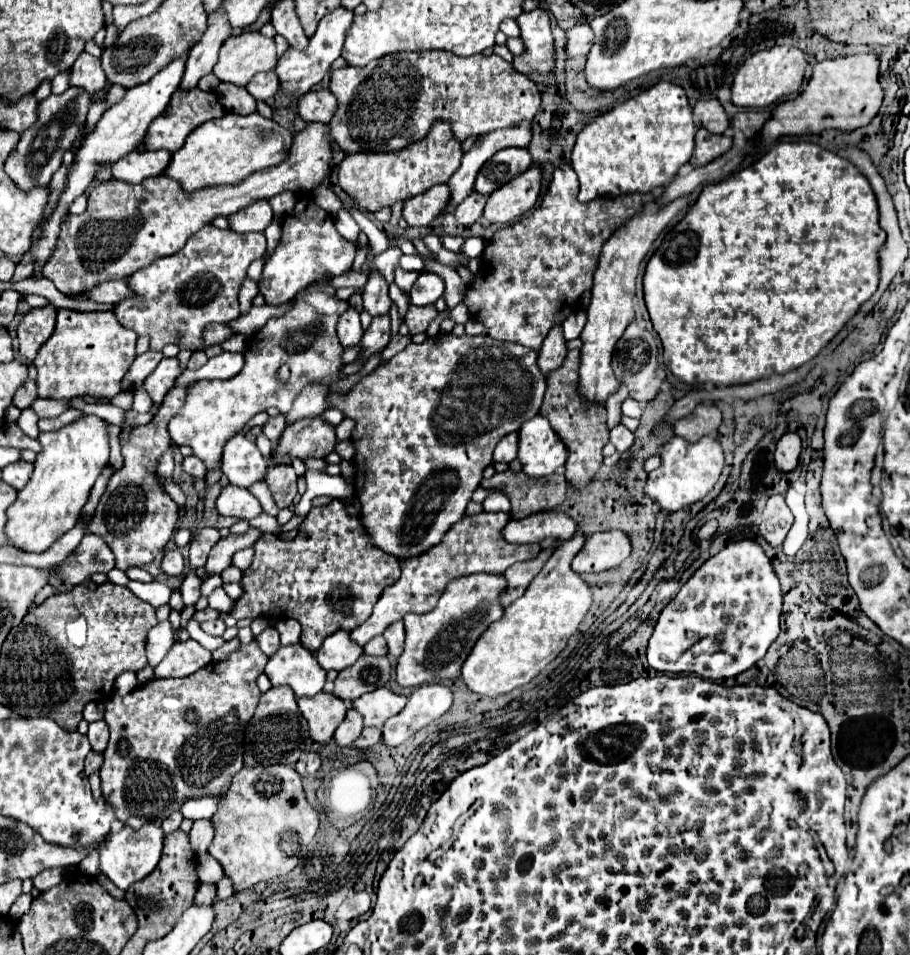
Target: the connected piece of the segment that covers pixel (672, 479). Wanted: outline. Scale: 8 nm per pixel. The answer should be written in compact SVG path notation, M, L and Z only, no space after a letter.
M704 436L698 442L690 444L684 438L672 438L660 448L662 464L648 474L646 494L652 496L666 512L676 512L688 504L702 500L718 482L718 476L724 466L722 446L714 436Z

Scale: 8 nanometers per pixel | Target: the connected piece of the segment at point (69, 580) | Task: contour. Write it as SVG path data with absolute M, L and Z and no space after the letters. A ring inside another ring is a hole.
M86 534L76 550L78 550L78 558L74 558L74 562L70 564L64 564L62 574L58 574L58 578L66 586L78 586L84 580L88 580L90 574L108 572L114 568L112 550L96 534Z

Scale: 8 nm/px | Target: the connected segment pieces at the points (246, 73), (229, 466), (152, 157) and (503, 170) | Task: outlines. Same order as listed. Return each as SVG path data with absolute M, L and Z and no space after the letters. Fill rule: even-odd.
M244 32L224 40L212 72L220 82L246 86L254 74L272 70L276 62L278 58L272 38L266 38L260 32Z
M234 434L222 452L222 472L228 476L230 484L248 488L266 474L266 460L258 452L256 444L244 434Z
M130 152L112 164L112 178L128 184L140 184L148 176L160 176L170 162L170 152Z
M526 148L500 150L482 166L474 188L476 188L476 192L488 196L496 188L510 182L512 178L524 174L530 166L532 166L532 158Z

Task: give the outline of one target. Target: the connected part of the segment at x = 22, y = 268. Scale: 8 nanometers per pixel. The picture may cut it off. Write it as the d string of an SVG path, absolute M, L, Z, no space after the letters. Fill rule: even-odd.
M22 258L22 262L16 266L16 272L14 272L10 284L16 284L16 282L20 282L24 278L30 278L30 274L32 274L30 272L30 258Z

